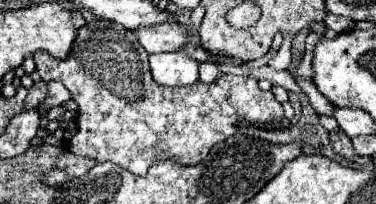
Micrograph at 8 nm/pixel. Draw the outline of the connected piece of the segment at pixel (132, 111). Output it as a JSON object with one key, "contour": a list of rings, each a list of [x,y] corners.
{"contour":[[[93,18],[79,28],[73,48],[65,60],[57,60],[47,52],[37,52],[35,64],[41,80],[59,80],[79,104],[77,134],[71,138],[71,152],[79,156],[91,156],[97,162],[115,162],[125,166],[133,174],[147,174],[149,166],[157,160],[175,160],[179,164],[199,164],[211,150],[213,144],[227,140],[235,134],[239,122],[249,124],[271,124],[283,118],[283,106],[275,100],[273,92],[263,92],[257,80],[251,76],[223,74],[219,80],[205,84],[195,82],[191,86],[161,86],[153,80],[149,70],[149,54],[137,42],[135,34],[125,30],[121,24]]]}

